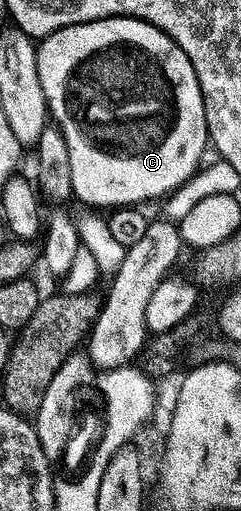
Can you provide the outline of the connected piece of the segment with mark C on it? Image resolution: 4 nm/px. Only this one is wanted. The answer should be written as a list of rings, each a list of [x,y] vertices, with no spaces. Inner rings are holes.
[[[102,19],[96,23],[86,23],[80,27],[66,27],[64,31],[59,31],[55,35],[49,36],[49,38],[42,40],[41,46],[38,48],[39,57],[39,71],[41,86],[45,93],[45,101],[47,102],[48,109],[50,111],[50,118],[54,120],[57,126],[61,129],[61,133],[65,137],[65,145],[69,145],[69,161],[73,165],[73,189],[75,190],[74,198],[80,199],[83,203],[91,209],[99,209],[95,207],[111,207],[110,209],[120,208],[134,208],[136,205],[143,205],[146,199],[159,199],[159,201],[166,200],[168,197],[175,194],[175,192],[186,185],[197,172],[200,170],[201,164],[199,162],[203,159],[203,154],[209,151],[209,136],[207,133],[207,118],[205,117],[205,101],[203,100],[203,94],[201,93],[201,85],[197,81],[197,73],[193,69],[193,65],[189,61],[189,57],[185,57],[183,52],[171,38],[168,37],[161,29],[157,29],[153,25],[144,23],[141,19]]]

